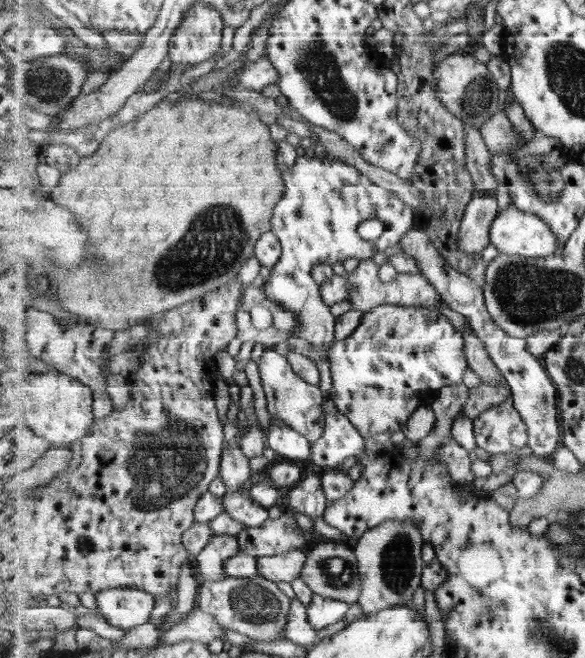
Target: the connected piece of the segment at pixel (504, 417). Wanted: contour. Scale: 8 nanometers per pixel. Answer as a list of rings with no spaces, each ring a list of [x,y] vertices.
[[[513,399],[480,414],[474,420],[474,431],[478,446],[491,456],[527,446],[527,426]]]

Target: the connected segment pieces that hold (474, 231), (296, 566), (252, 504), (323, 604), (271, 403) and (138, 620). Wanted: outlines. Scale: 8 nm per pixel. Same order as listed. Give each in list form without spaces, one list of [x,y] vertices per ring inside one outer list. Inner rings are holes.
[[[477,191],[471,203],[467,205],[462,222],[461,240],[459,247],[467,255],[480,258],[481,250],[485,250],[491,243],[491,225],[499,214],[499,202],[496,195],[489,192]]]
[[[294,551],[293,553],[281,554],[271,557],[257,557],[258,575],[272,582],[293,583],[300,578],[303,568],[306,565],[308,552],[301,553]]]
[[[241,491],[227,493],[223,504],[224,511],[245,527],[258,528],[269,519],[268,507],[261,506],[251,497],[243,496]]]
[[[313,594],[313,603],[310,608],[306,608],[306,620],[312,629],[321,630],[331,626],[331,624],[341,622],[345,618],[345,614],[349,612],[349,607],[347,602]]]
[[[265,348],[257,363],[260,385],[266,400],[266,409],[270,418],[281,418],[306,436],[310,442],[315,442],[323,436],[325,431],[325,410],[323,403],[326,400],[319,386],[303,380],[287,359],[287,354],[279,354],[274,348]]]
[[[137,588],[103,590],[97,594],[83,592],[80,595],[83,607],[93,614],[101,614],[109,624],[128,631],[149,623],[157,598]]]

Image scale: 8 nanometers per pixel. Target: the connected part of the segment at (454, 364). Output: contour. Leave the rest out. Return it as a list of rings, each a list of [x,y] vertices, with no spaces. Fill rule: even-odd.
[[[382,304],[365,311],[363,322],[355,333],[346,340],[334,342],[329,352],[329,363],[333,380],[331,399],[366,440],[381,432],[403,430],[411,414],[416,411],[413,408],[421,392],[464,382],[465,371],[469,367],[466,340],[459,330],[434,312],[395,304]]]

